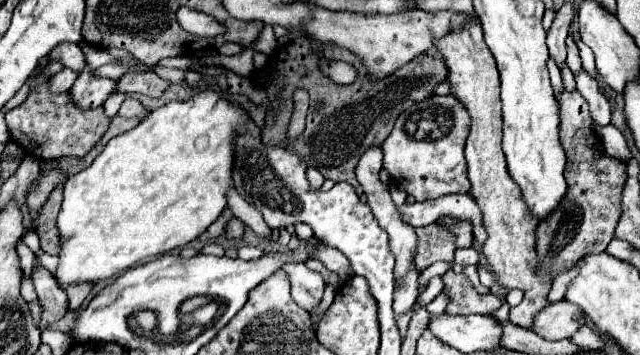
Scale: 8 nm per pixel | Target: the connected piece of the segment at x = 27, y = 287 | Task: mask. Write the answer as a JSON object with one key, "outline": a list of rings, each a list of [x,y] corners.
{"outline":[[[26,276],[22,277],[21,284],[21,296],[26,300],[26,302],[30,303],[37,299],[37,294],[35,292],[35,288],[31,278]]]}

